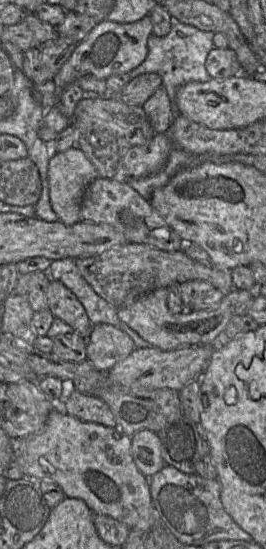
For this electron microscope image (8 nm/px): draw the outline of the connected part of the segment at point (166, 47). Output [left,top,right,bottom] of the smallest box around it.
[129,20,215,121]

